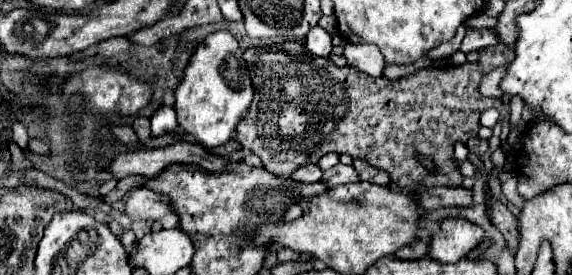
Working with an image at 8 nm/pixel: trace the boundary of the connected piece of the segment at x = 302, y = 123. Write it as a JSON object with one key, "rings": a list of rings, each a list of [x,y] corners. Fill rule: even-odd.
{"rings":[[[290,41],[290,43],[280,43],[280,45],[268,45],[268,47],[248,47],[244,51],[244,61],[246,61],[246,69],[248,69],[248,75],[252,79],[252,87],[254,87],[254,97],[252,97],[252,103],[246,111],[246,115],[240,119],[240,123],[236,125],[236,141],[242,145],[244,151],[250,151],[254,155],[258,155],[262,159],[262,165],[266,171],[278,175],[278,177],[288,177],[294,169],[302,167],[302,165],[308,165],[308,163],[318,163],[322,155],[326,153],[348,153],[350,157],[358,157],[358,159],[364,159],[366,163],[382,169],[382,171],[388,171],[390,179],[404,191],[408,193],[418,193],[418,191],[424,191],[428,187],[438,187],[438,185],[446,185],[446,187],[460,187],[462,183],[462,175],[458,171],[458,165],[456,165],[456,159],[454,159],[454,143],[456,141],[462,141],[466,143],[470,137],[476,137],[478,135],[478,127],[480,127],[480,113],[488,107],[492,107],[492,99],[486,99],[478,93],[478,83],[482,81],[484,75],[488,75],[494,67],[498,65],[508,65],[512,59],[514,59],[514,51],[512,47],[508,45],[492,45],[492,47],[484,47],[484,49],[478,49],[478,61],[476,63],[464,63],[464,65],[458,65],[458,67],[428,67],[428,69],[420,69],[418,73],[412,73],[412,75],[406,75],[406,77],[400,77],[400,79],[386,79],[386,77],[378,77],[378,79],[372,79],[368,77],[366,73],[362,71],[356,71],[352,67],[336,67],[328,57],[316,57],[312,55],[302,43],[298,41]],[[418,155],[428,155],[432,157],[432,161],[436,163],[438,167],[438,173],[432,175],[432,173],[426,173],[424,167],[420,167],[418,163]]]}

